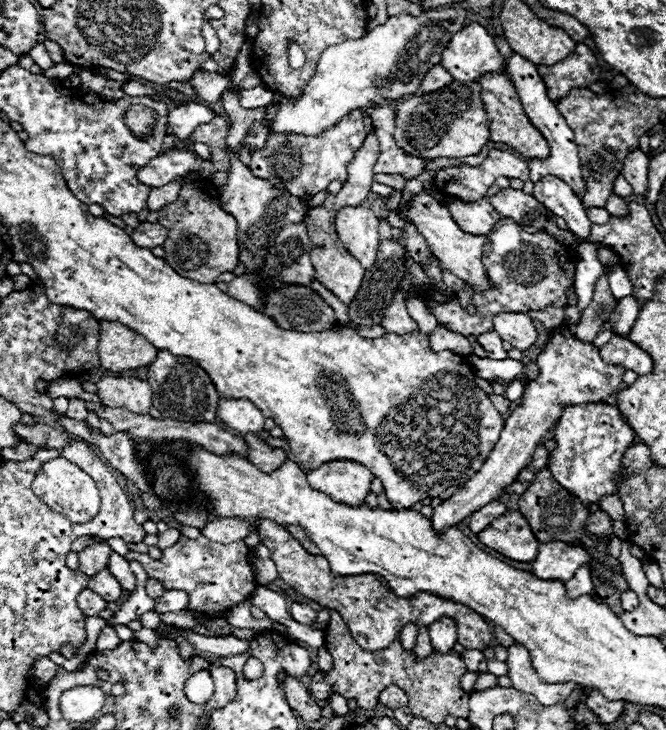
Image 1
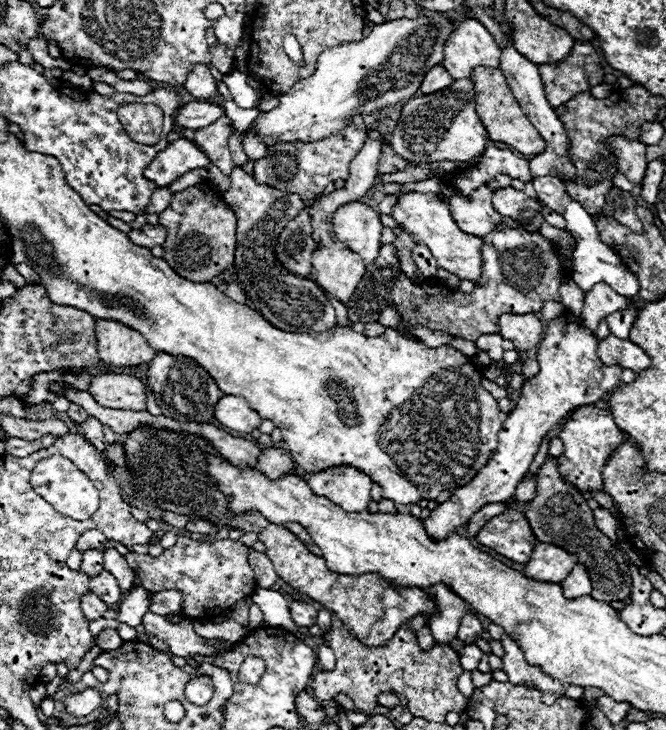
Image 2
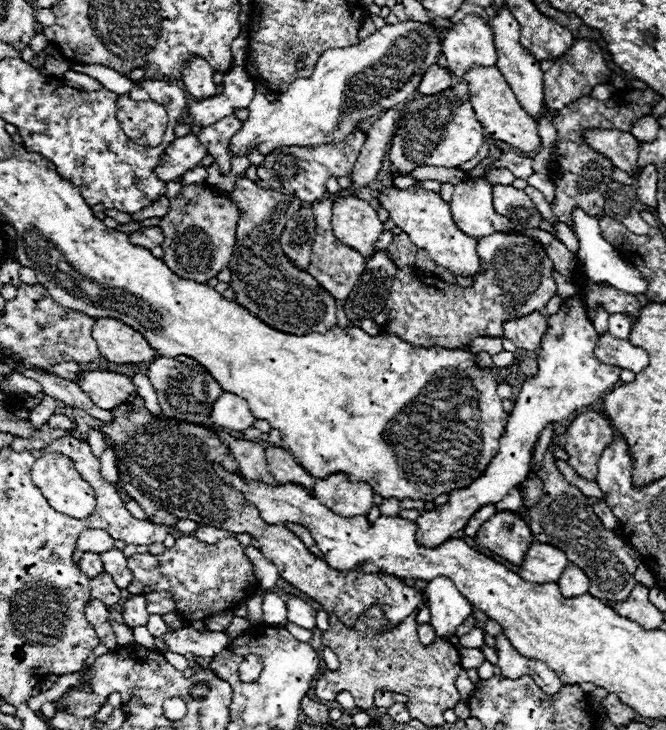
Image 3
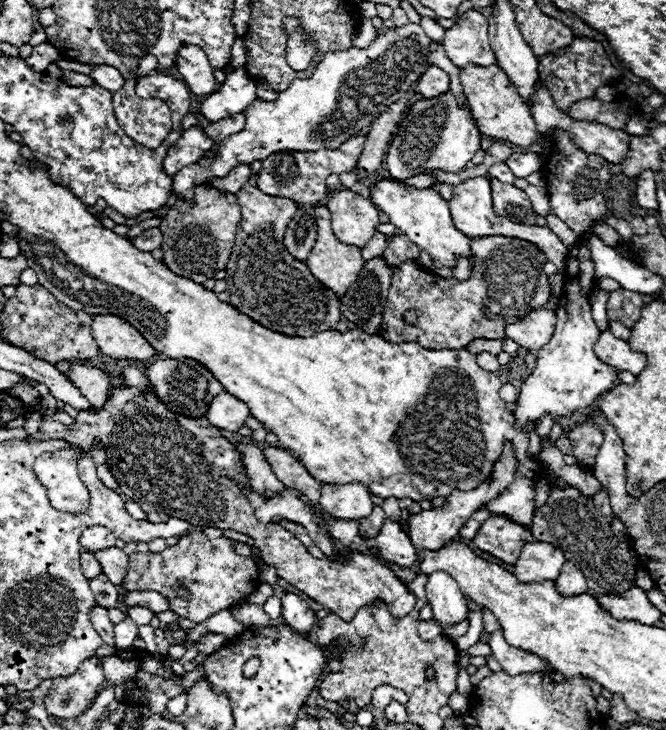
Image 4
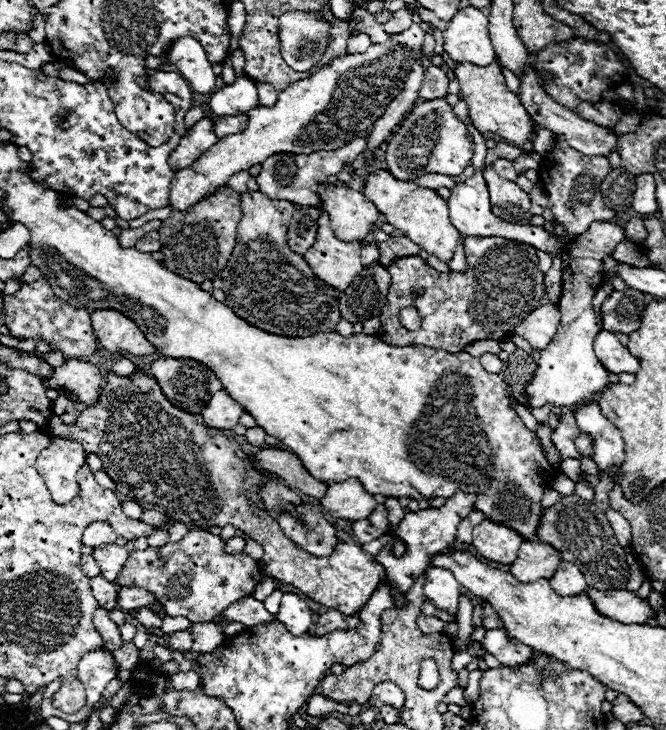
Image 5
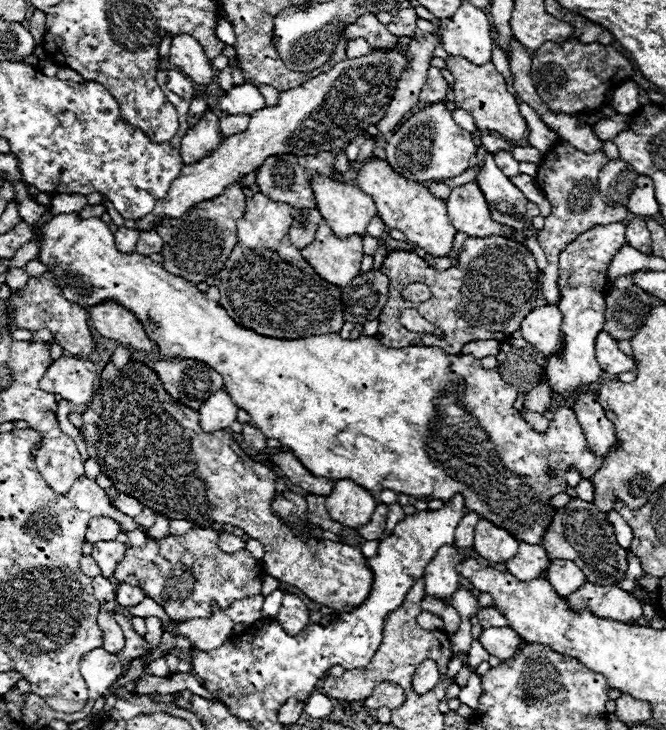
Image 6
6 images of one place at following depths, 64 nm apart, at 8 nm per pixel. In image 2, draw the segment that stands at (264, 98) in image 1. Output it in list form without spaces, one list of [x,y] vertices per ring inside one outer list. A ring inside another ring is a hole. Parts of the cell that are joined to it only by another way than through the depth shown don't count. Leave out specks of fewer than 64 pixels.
[[[232,70],[230,74],[226,74],[224,84],[228,84],[228,90],[240,108],[254,108],[260,102],[260,98],[264,96],[260,90],[254,90],[252,86],[248,86],[246,74],[242,74],[238,70]]]

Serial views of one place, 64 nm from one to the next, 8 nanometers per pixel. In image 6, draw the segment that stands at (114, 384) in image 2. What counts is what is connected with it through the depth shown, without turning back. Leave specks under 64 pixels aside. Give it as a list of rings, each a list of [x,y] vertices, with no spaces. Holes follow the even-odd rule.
[[[62,356],[50,364],[44,378],[40,380],[40,386],[42,390],[60,394],[74,404],[90,404],[98,378],[100,376],[92,362]]]

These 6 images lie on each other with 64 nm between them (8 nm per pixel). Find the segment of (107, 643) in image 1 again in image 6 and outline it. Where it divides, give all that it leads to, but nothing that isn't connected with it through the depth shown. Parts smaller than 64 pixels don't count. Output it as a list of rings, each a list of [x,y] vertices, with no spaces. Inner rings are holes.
[[[100,610],[98,618],[96,618],[96,624],[102,630],[102,638],[104,638],[102,648],[110,654],[120,652],[124,648],[124,634],[122,634],[120,626],[116,624],[116,620],[110,616],[110,612]]]

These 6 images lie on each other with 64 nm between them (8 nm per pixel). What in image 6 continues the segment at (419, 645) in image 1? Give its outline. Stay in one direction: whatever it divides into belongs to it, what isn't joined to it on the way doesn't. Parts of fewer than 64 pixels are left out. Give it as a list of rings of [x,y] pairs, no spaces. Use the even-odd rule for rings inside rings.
[[[420,612],[418,618],[416,618],[416,622],[418,622],[424,630],[430,630],[430,632],[434,632],[434,630],[444,630],[442,618],[438,618],[438,616],[430,614],[430,612]]]

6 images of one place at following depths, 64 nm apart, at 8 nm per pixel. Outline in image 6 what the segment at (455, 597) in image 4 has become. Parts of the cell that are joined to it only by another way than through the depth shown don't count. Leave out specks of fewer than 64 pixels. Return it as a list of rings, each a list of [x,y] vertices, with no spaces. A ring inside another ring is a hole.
[[[442,546],[434,560],[424,570],[424,590],[442,602],[448,602],[460,588],[460,578],[454,566],[460,562],[460,554],[454,546]]]

